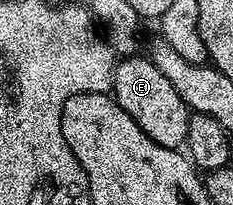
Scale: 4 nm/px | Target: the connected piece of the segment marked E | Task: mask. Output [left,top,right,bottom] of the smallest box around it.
[112,57,192,150]

